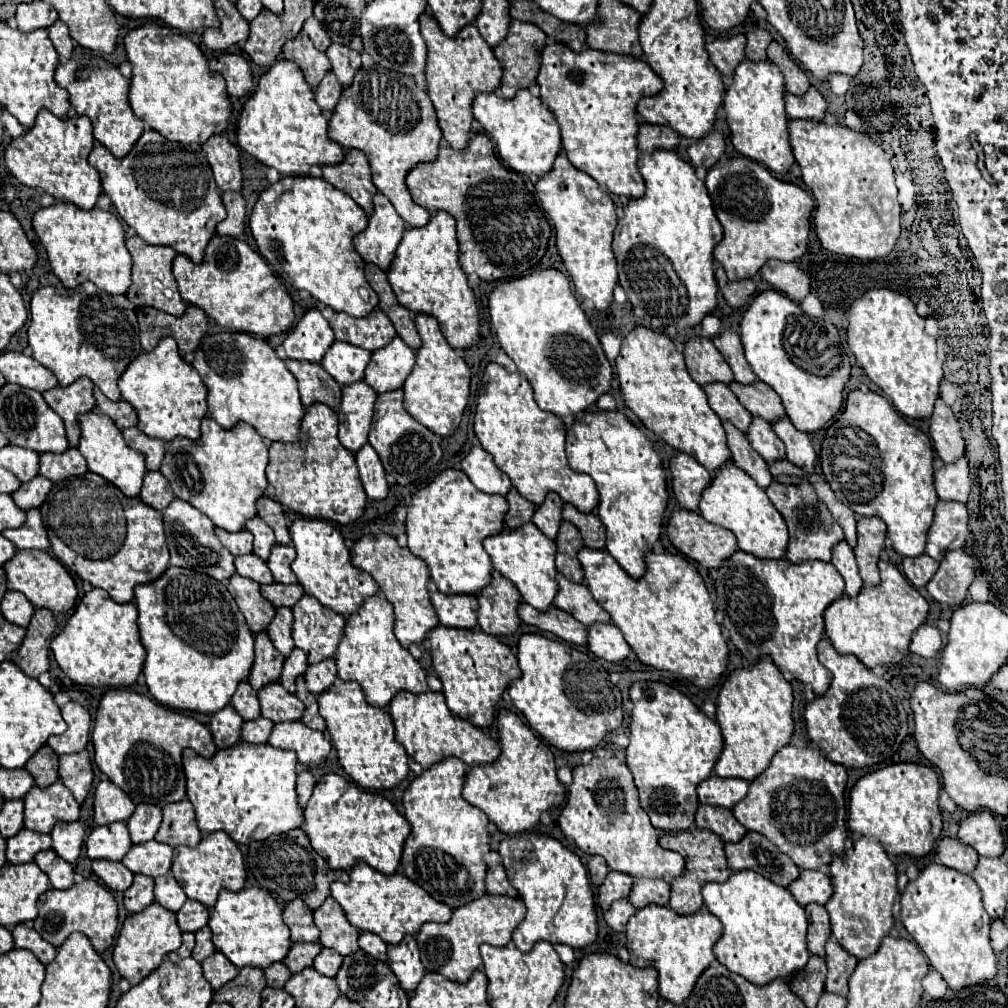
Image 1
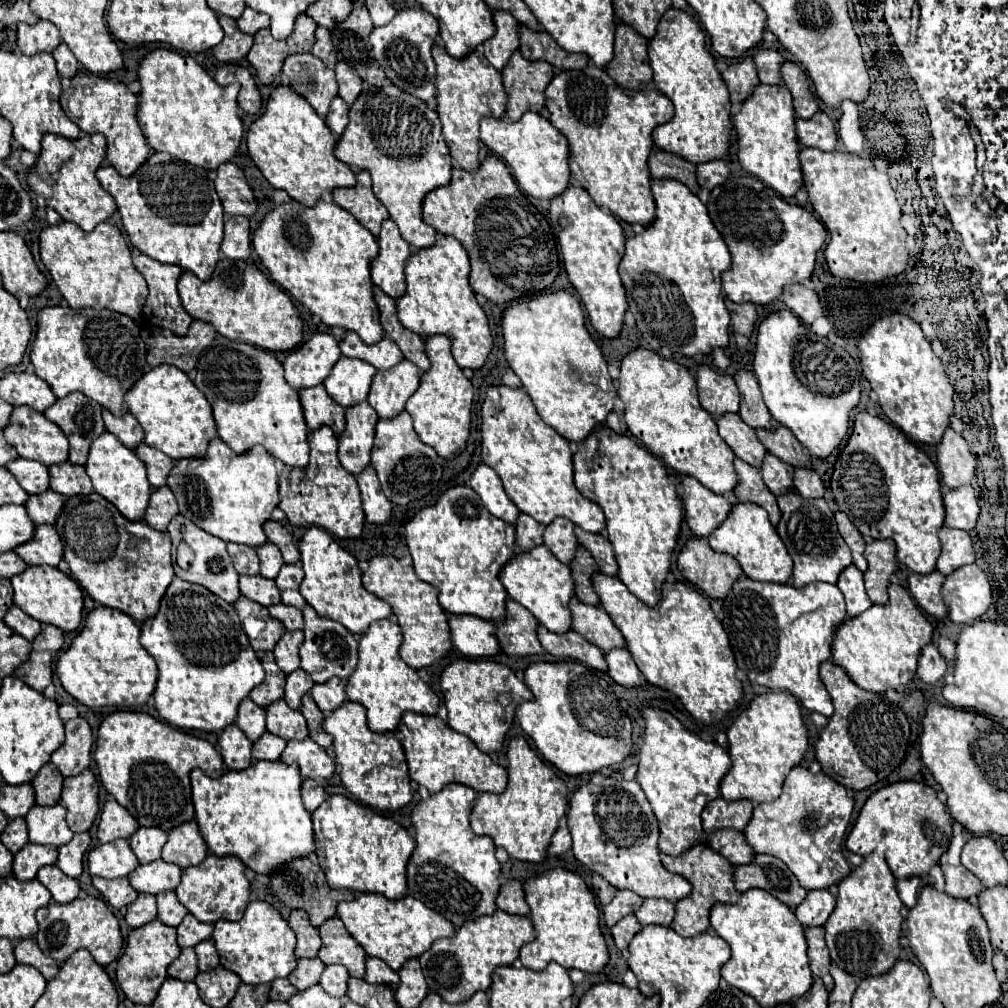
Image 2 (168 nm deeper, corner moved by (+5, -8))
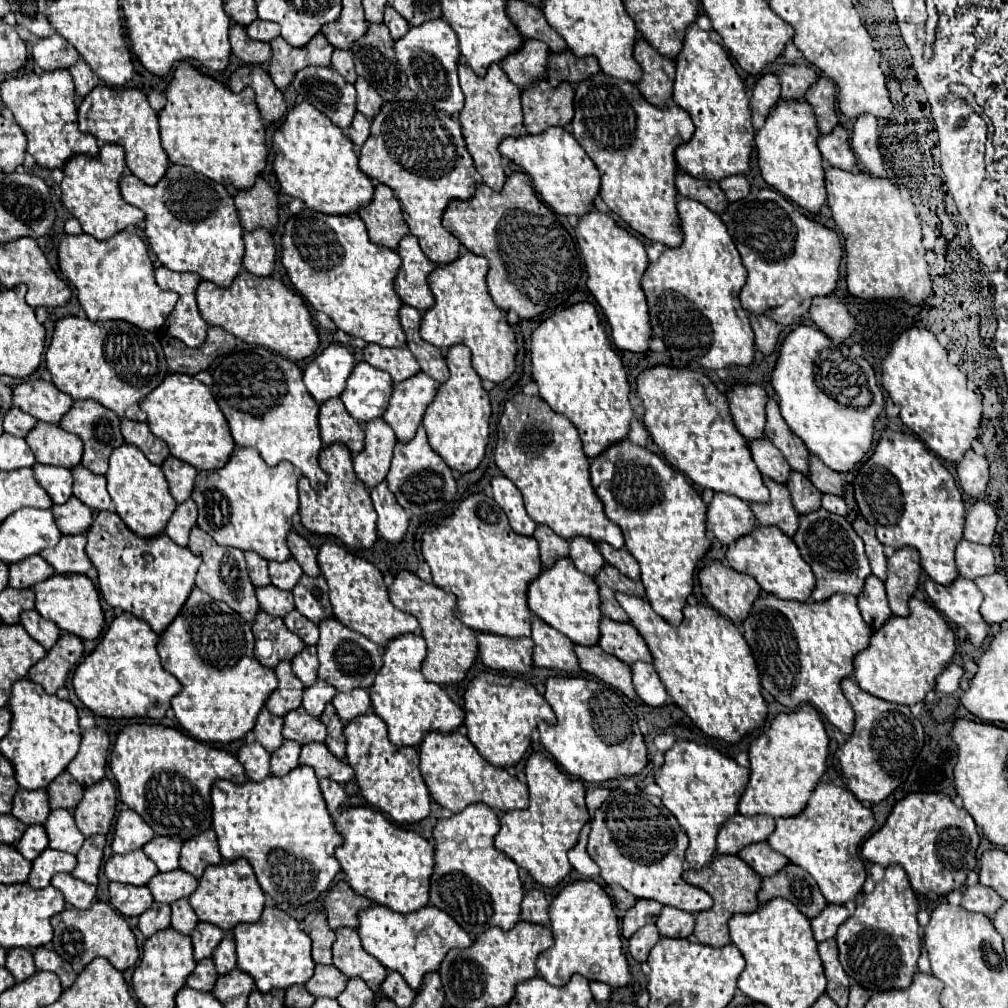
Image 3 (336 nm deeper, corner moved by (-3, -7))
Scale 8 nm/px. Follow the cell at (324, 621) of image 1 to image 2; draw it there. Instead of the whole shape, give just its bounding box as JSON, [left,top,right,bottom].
[301,605,359,683]

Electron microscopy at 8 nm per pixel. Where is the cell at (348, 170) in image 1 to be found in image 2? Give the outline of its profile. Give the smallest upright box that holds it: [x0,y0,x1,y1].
[333,171,389,237]

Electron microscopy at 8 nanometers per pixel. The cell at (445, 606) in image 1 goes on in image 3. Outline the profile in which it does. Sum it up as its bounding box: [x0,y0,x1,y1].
[475,634,531,672]

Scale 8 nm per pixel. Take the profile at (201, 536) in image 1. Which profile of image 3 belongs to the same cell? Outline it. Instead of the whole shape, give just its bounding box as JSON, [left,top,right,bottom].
[187,526,259,622]

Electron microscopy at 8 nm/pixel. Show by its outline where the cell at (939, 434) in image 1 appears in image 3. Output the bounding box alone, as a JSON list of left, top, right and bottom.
[957,448,989,498]

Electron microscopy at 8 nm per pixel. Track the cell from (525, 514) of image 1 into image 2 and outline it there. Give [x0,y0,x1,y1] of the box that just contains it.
[517,515,545,553]

